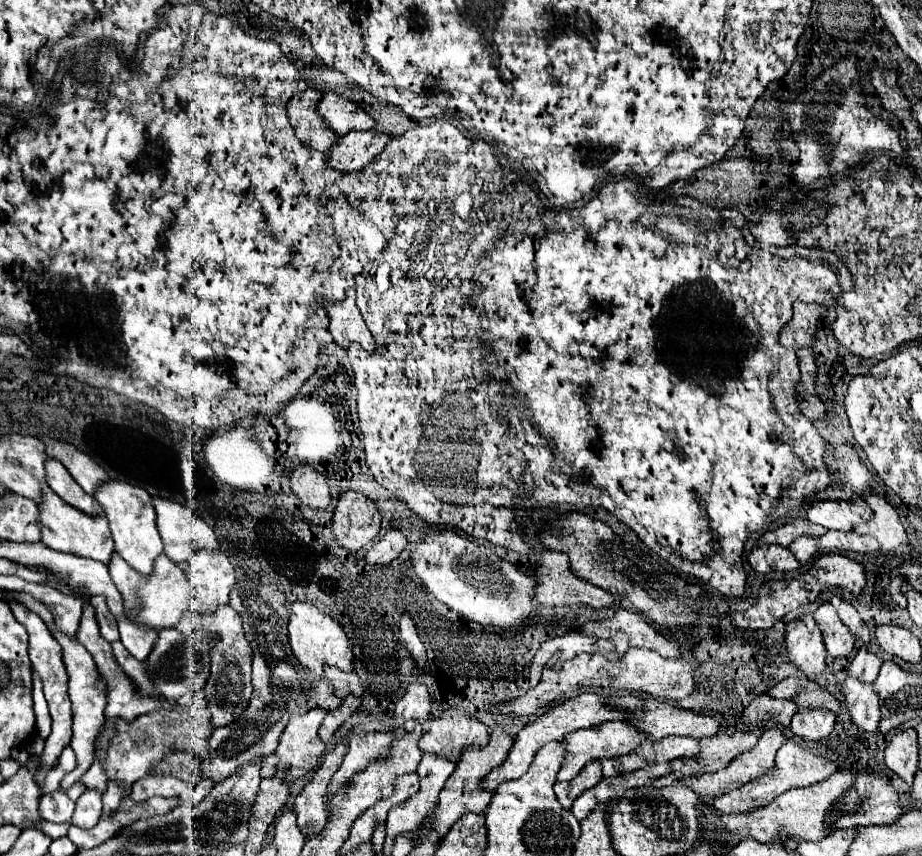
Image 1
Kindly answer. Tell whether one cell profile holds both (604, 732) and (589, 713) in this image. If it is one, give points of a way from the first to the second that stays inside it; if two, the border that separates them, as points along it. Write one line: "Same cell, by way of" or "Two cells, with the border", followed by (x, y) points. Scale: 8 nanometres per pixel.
Two cells, with the border (561, 742), (565, 735), (579, 729), (588, 729), (593, 727), (593, 725), (605, 723), (605, 721), (626, 720)

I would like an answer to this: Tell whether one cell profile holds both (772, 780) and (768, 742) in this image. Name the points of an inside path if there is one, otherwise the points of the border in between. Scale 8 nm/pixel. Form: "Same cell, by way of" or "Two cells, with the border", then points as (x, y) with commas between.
Two cells, with the border (714, 798), (726, 795), (746, 785), (749, 781), (765, 775), (770, 768), (774, 767), (777, 751), (787, 740)

